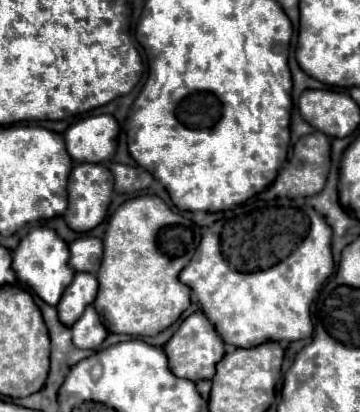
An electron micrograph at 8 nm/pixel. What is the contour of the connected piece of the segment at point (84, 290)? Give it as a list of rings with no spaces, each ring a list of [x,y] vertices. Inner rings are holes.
[[[75,274],[73,282],[67,286],[61,302],[57,304],[57,316],[65,326],[73,326],[73,322],[83,314],[83,310],[93,304],[97,294],[97,278],[93,274]]]

